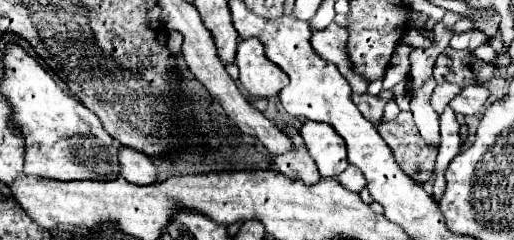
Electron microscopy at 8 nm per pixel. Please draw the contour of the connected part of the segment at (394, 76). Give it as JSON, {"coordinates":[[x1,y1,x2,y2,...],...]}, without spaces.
{"coordinates":[[401,45,401,47,395,49,395,53,393,53,393,57,391,57,391,63,389,63,389,69,387,69,387,73,385,73,383,89,391,89,391,87,395,87,399,81,405,81,405,79,407,79,409,53,411,53,411,47,407,47,407,45]]}

